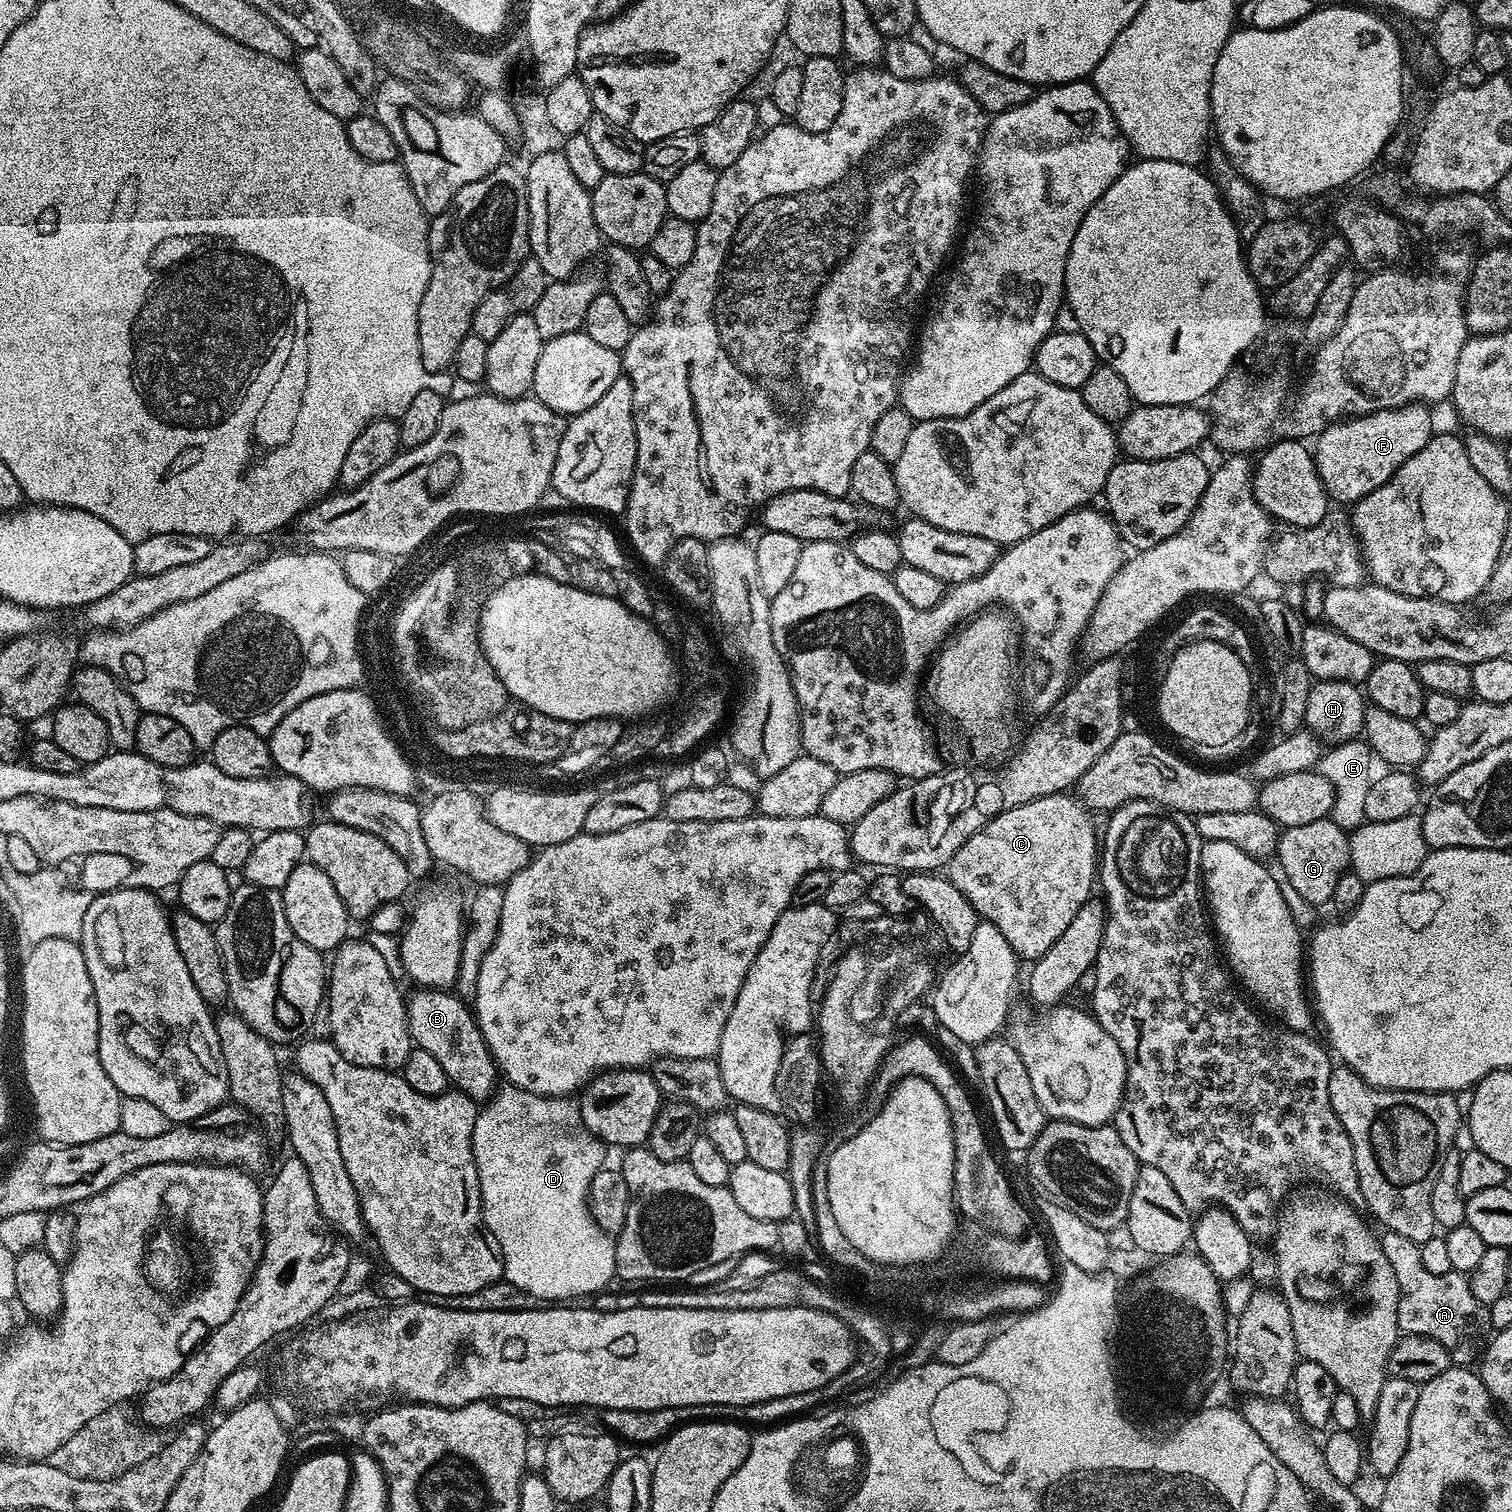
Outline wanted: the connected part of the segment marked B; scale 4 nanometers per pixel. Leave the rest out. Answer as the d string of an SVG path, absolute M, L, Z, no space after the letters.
M420 988L406 1000L408 1010L408 1033L415 1047L434 1054L446 1070L449 1085L455 1091L466 1094L471 1100L484 1102L497 1091L498 1069L490 1050L482 1038L482 1030L476 1024L473 1009L468 1008L459 995L439 988Z

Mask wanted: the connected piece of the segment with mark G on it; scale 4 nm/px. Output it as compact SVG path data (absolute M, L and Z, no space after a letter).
M1331 818L1306 822L1302 826L1284 828L1280 833L1280 841L1276 843L1275 859L1280 859L1280 868L1284 871L1283 879L1288 879L1287 887L1297 892L1308 904L1328 904L1334 894L1334 886L1338 884L1338 878L1349 871L1352 855L1348 845L1349 833L1339 828Z

